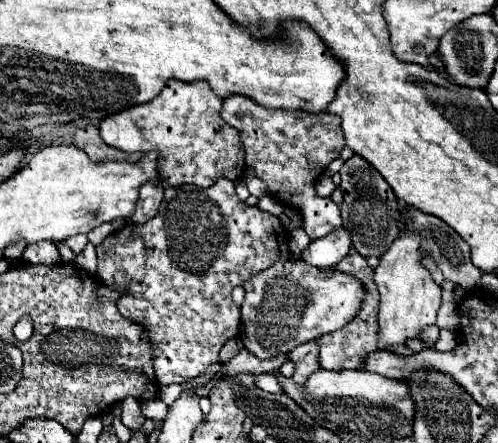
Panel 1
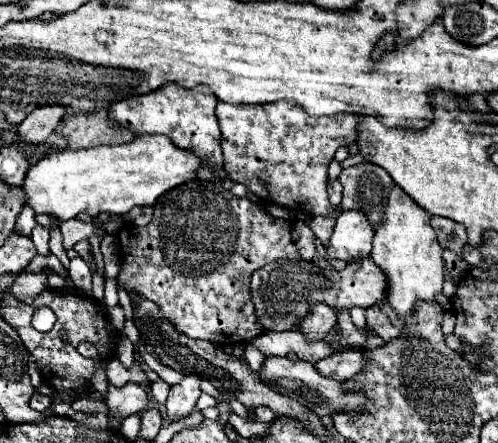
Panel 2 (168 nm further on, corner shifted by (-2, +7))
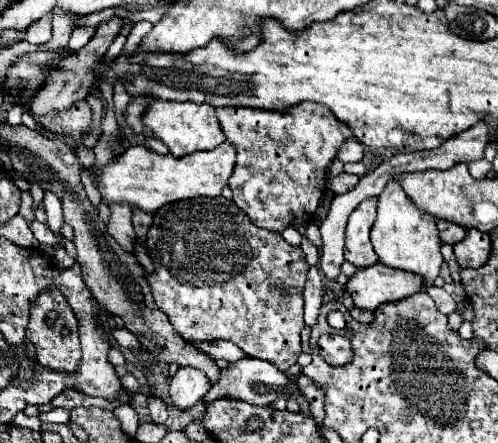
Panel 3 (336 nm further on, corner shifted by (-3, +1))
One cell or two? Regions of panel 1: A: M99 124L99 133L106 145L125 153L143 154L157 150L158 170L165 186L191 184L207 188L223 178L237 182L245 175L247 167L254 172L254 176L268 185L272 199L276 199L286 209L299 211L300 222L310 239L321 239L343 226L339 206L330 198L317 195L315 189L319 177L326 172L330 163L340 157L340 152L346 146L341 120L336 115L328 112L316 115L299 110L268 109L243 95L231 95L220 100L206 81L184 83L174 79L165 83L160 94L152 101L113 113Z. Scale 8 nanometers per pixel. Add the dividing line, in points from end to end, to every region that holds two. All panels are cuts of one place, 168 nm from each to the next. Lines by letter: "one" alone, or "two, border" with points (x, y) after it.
A: two, border (223, 100), (219, 115), (239, 137), (239, 141), (243, 146), (243, 163), (245, 167)

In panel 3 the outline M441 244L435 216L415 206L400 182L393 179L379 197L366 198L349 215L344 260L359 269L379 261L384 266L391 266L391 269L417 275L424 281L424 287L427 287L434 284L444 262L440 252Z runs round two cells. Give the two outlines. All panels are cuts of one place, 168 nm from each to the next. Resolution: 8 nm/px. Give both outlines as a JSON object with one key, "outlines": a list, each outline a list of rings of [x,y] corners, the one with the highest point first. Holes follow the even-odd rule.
{"outlines":[[[[395,179],[388,182],[378,197],[377,215],[370,231],[370,239],[378,261],[384,266],[417,275],[424,281],[424,287],[432,286],[435,278],[438,278],[444,258],[440,252],[442,240],[435,216],[415,206]]],[[[378,197],[366,198],[357,205],[347,221],[344,260],[359,269],[372,266],[378,261],[370,239],[377,209]]]]}

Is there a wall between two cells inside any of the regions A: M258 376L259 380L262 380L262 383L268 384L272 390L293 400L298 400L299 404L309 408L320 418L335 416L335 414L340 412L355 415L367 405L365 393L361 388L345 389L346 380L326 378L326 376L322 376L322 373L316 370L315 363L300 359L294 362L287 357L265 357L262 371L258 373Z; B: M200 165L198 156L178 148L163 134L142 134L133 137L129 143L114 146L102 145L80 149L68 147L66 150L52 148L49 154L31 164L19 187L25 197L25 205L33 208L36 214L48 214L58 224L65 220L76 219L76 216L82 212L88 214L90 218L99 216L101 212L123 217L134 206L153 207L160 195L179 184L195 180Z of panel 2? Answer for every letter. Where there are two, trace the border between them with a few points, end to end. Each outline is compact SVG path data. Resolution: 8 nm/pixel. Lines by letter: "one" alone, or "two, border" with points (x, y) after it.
A: one
B: one

